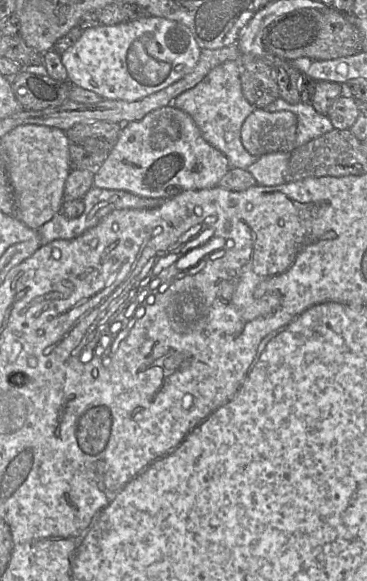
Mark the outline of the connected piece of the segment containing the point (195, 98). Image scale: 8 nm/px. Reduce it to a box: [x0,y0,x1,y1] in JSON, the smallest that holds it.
[168,61,258,169]

